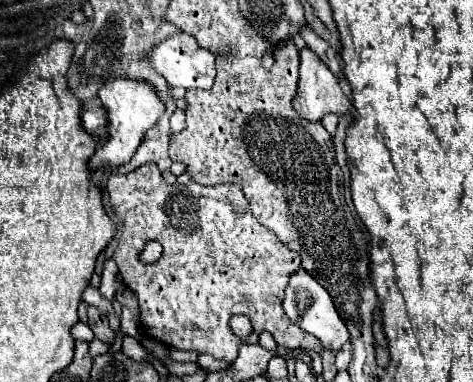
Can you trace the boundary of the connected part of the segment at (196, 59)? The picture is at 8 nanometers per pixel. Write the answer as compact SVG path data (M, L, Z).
M176 33L170 35L166 41L158 43L150 53L150 63L166 77L166 81L172 87L202 87L210 89L216 77L216 67L214 67L214 55L206 49L202 49L192 35L186 33Z

